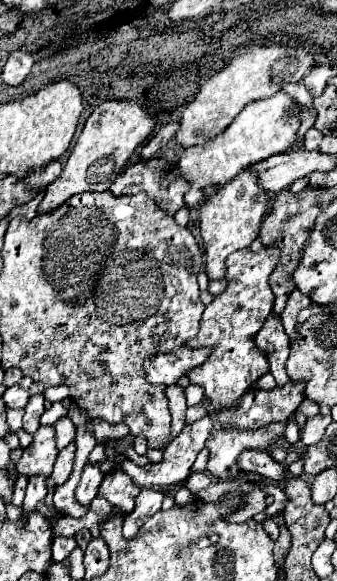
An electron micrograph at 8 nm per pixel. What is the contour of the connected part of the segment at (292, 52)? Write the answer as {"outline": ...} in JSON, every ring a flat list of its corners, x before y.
{"outline":[[252,45,244,53,236,55,226,67,210,75,198,89,192,103,186,105,180,131,176,133,176,141,182,147,192,147,198,143,206,143,208,139,222,133,234,117,240,113,240,109,258,99,272,97,278,93,284,85,300,81,310,69,314,67,314,55,304,49,302,45]]}

